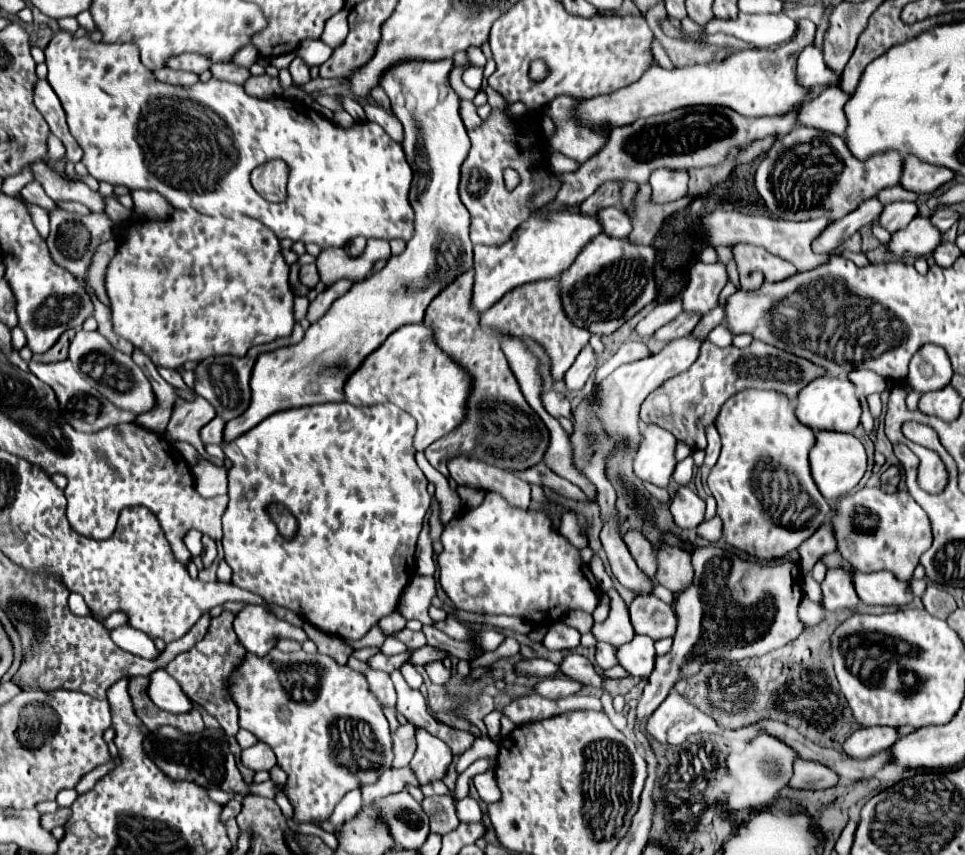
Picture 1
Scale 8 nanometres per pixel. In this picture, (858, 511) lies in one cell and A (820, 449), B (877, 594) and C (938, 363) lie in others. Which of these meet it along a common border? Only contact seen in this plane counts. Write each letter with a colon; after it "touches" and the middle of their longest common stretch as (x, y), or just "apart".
A: touches (845, 495)
B: touches (885, 570)
C: apart

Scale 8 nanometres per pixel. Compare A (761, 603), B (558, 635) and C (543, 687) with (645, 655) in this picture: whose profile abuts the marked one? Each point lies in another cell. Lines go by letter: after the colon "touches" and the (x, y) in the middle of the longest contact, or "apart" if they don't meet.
A: touches (653, 667)
B: apart
C: apart

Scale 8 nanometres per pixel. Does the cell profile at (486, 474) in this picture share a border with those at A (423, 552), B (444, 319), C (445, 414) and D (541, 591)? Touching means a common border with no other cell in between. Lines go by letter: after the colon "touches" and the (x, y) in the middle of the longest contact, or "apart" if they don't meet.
A: apart
B: touches (480, 460)
C: apart
D: touches (507, 501)

